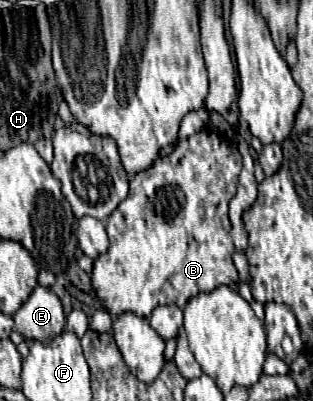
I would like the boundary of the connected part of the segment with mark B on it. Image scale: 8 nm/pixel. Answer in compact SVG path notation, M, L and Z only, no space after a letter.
M199 131L181 141L171 155L137 173L129 181L127 199L119 203L117 211L113 211L107 221L107 235L111 241L109 249L95 259L91 275L93 289L111 315L131 311L149 317L157 305L185 307L185 303L201 291L207 293L215 287L237 283L239 277L231 259L233 241L229 235L231 225L227 205L235 195L241 165L243 159L233 141L223 139L217 131Z

